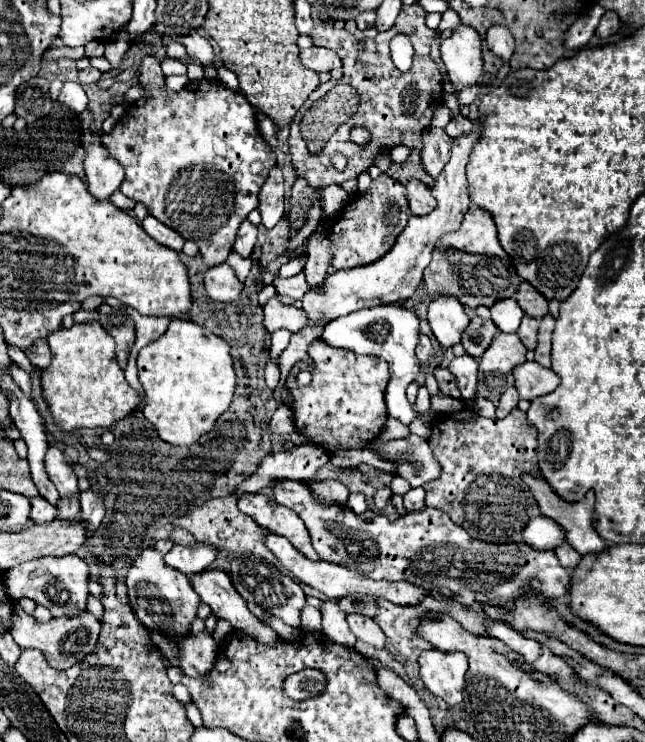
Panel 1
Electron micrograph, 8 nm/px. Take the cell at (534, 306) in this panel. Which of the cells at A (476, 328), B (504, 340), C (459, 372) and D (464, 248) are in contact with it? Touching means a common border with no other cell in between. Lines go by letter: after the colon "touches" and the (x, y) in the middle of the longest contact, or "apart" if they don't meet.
A: apart
B: apart
C: apart
D: touches (516, 288)

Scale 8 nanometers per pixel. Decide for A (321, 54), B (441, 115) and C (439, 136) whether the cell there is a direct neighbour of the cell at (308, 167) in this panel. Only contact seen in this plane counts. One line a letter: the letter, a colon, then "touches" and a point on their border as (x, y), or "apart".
A: touches (333, 50)
B: touches (433, 113)
C: touches (421, 137)

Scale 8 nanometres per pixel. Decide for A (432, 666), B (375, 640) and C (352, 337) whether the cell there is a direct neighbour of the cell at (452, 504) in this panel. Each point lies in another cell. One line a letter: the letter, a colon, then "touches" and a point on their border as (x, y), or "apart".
A: apart
B: apart
C: touches (436, 419)

